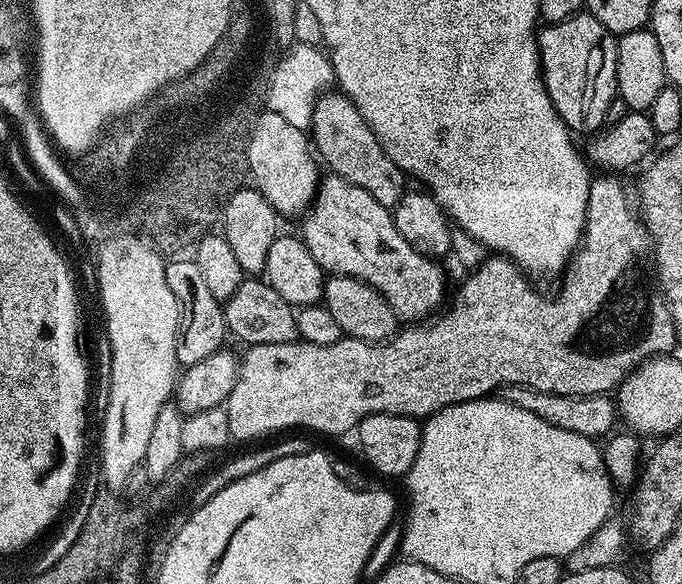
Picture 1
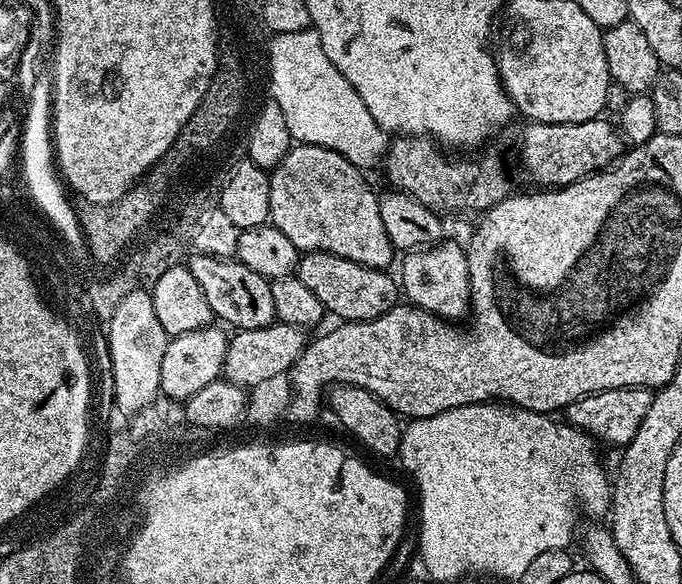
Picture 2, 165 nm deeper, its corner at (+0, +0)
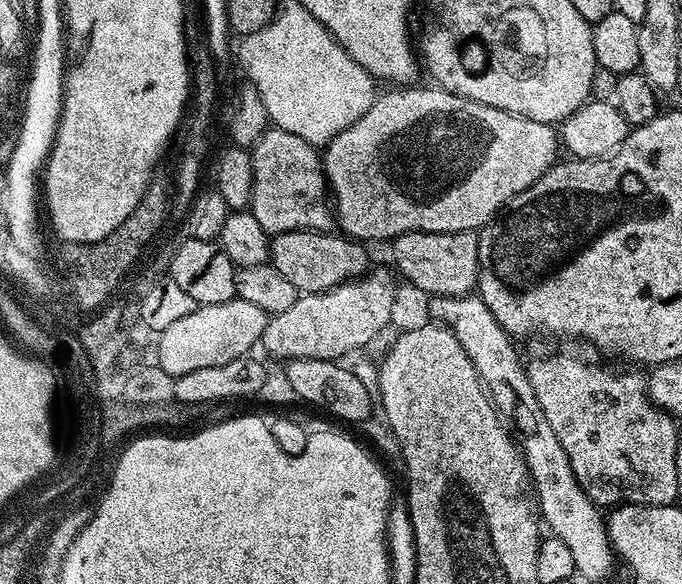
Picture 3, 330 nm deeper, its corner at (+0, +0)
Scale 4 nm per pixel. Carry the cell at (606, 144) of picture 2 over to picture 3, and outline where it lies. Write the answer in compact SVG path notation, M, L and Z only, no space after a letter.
M396 86L385 94L377 95L376 100L354 122L354 126L346 126L342 134L338 134L323 149L324 176L328 180L328 191L334 205L334 216L338 221L339 231L343 235L361 242L368 240L385 240L391 242L407 232L470 232L479 230L493 219L518 194L522 194L531 184L538 182L542 174L546 174L553 164L557 163L562 145L557 129L550 124L534 122L534 118L526 118L518 114L510 114L506 110L498 110L494 106L486 106L482 102L474 102L471 98L455 96L439 86L432 88L416 88L417 86Z

